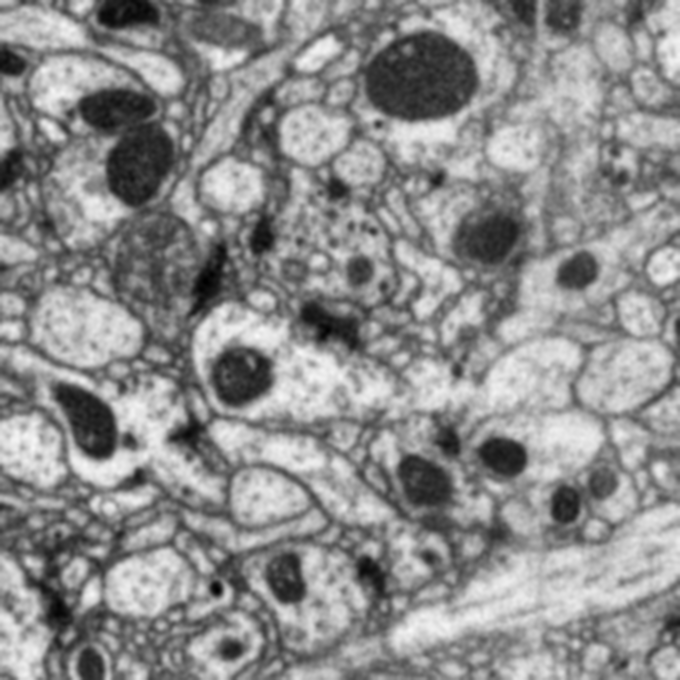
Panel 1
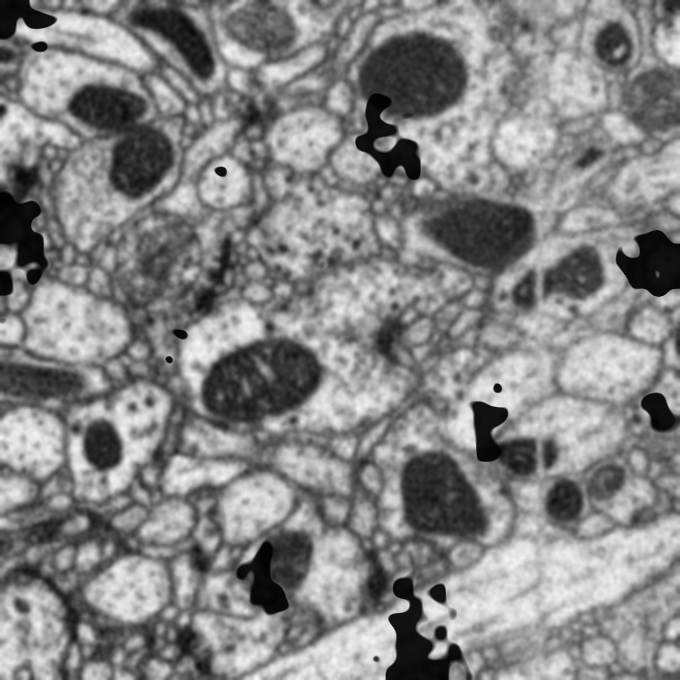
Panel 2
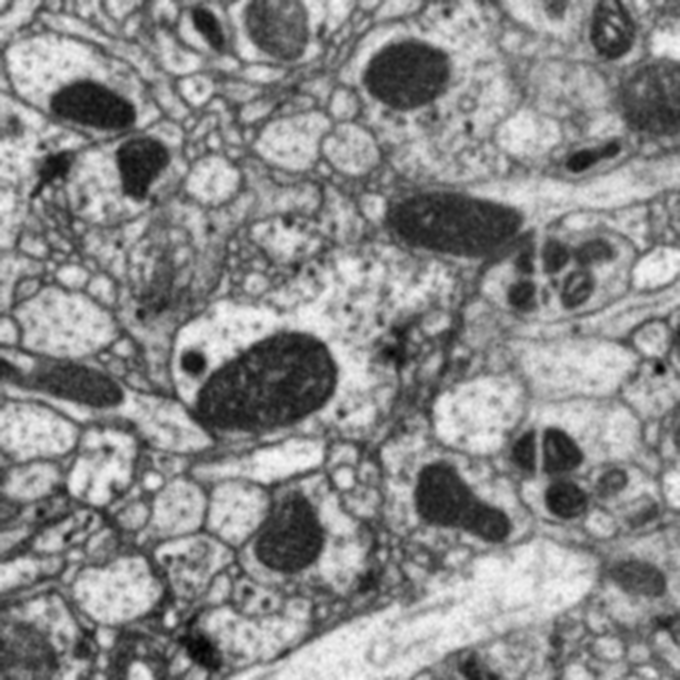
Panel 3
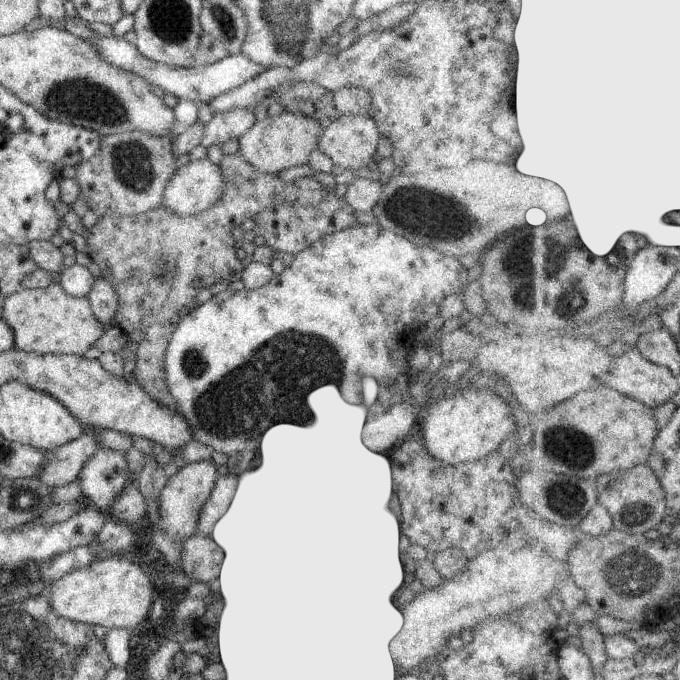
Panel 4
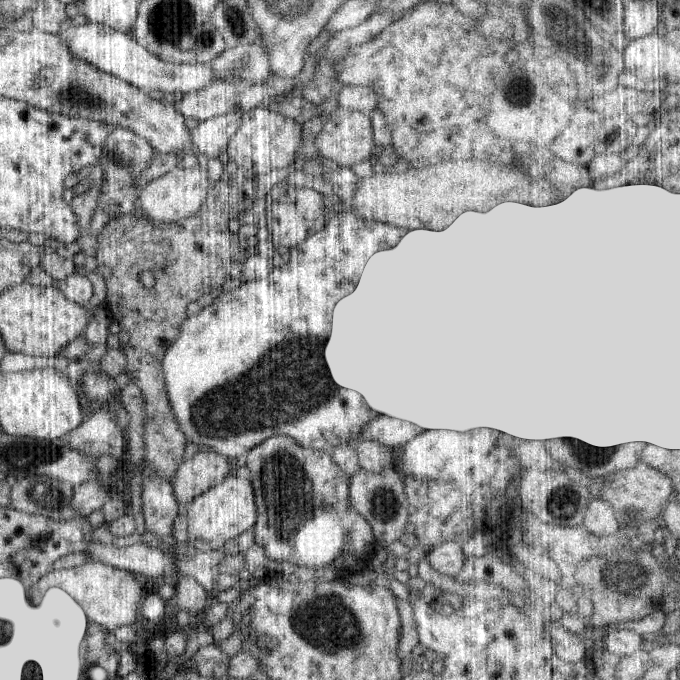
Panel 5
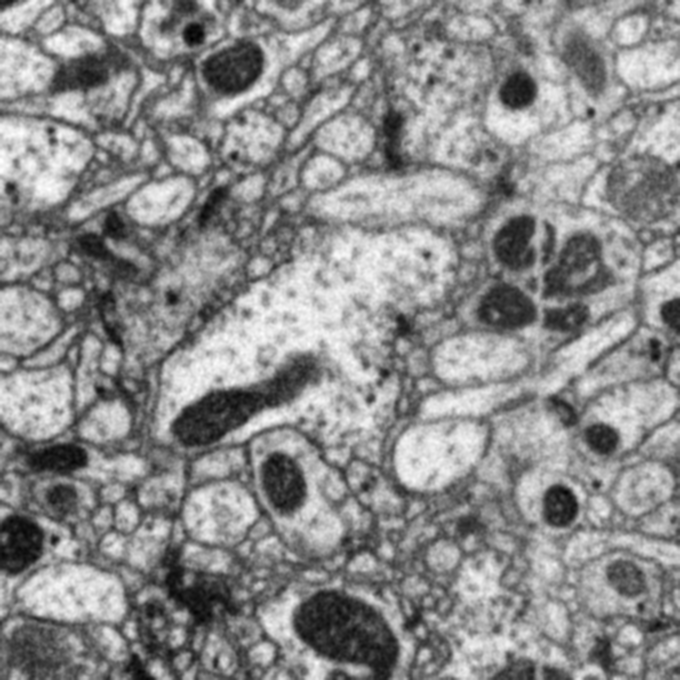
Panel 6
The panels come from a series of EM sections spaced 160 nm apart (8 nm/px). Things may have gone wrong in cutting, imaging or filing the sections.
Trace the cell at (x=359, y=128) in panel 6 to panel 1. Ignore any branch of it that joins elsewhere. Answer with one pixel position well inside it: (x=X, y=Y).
(x=362, y=163)

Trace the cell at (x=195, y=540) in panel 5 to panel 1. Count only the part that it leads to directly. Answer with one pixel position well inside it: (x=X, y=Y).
(x=258, y=496)

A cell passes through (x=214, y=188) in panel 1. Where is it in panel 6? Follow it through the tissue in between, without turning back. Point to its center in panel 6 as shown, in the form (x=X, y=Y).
(x=155, y=205)

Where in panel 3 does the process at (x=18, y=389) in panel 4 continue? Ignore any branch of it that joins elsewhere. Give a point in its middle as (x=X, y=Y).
(x=25, y=431)

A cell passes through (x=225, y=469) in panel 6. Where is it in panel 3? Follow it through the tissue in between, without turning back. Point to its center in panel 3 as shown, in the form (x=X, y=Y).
(x=178, y=509)

